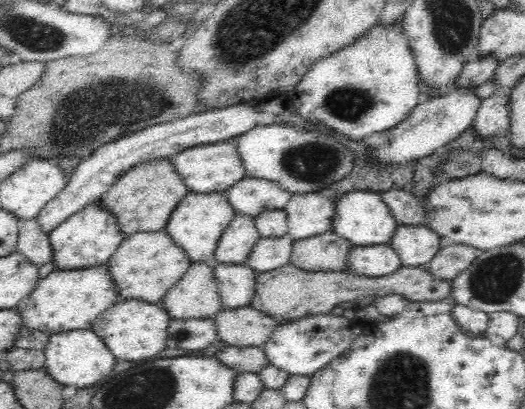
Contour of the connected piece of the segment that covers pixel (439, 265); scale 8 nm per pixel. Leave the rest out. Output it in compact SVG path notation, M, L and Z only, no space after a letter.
M444 242L438 254L424 268L437 279L452 281L470 267L475 258L474 247Z

